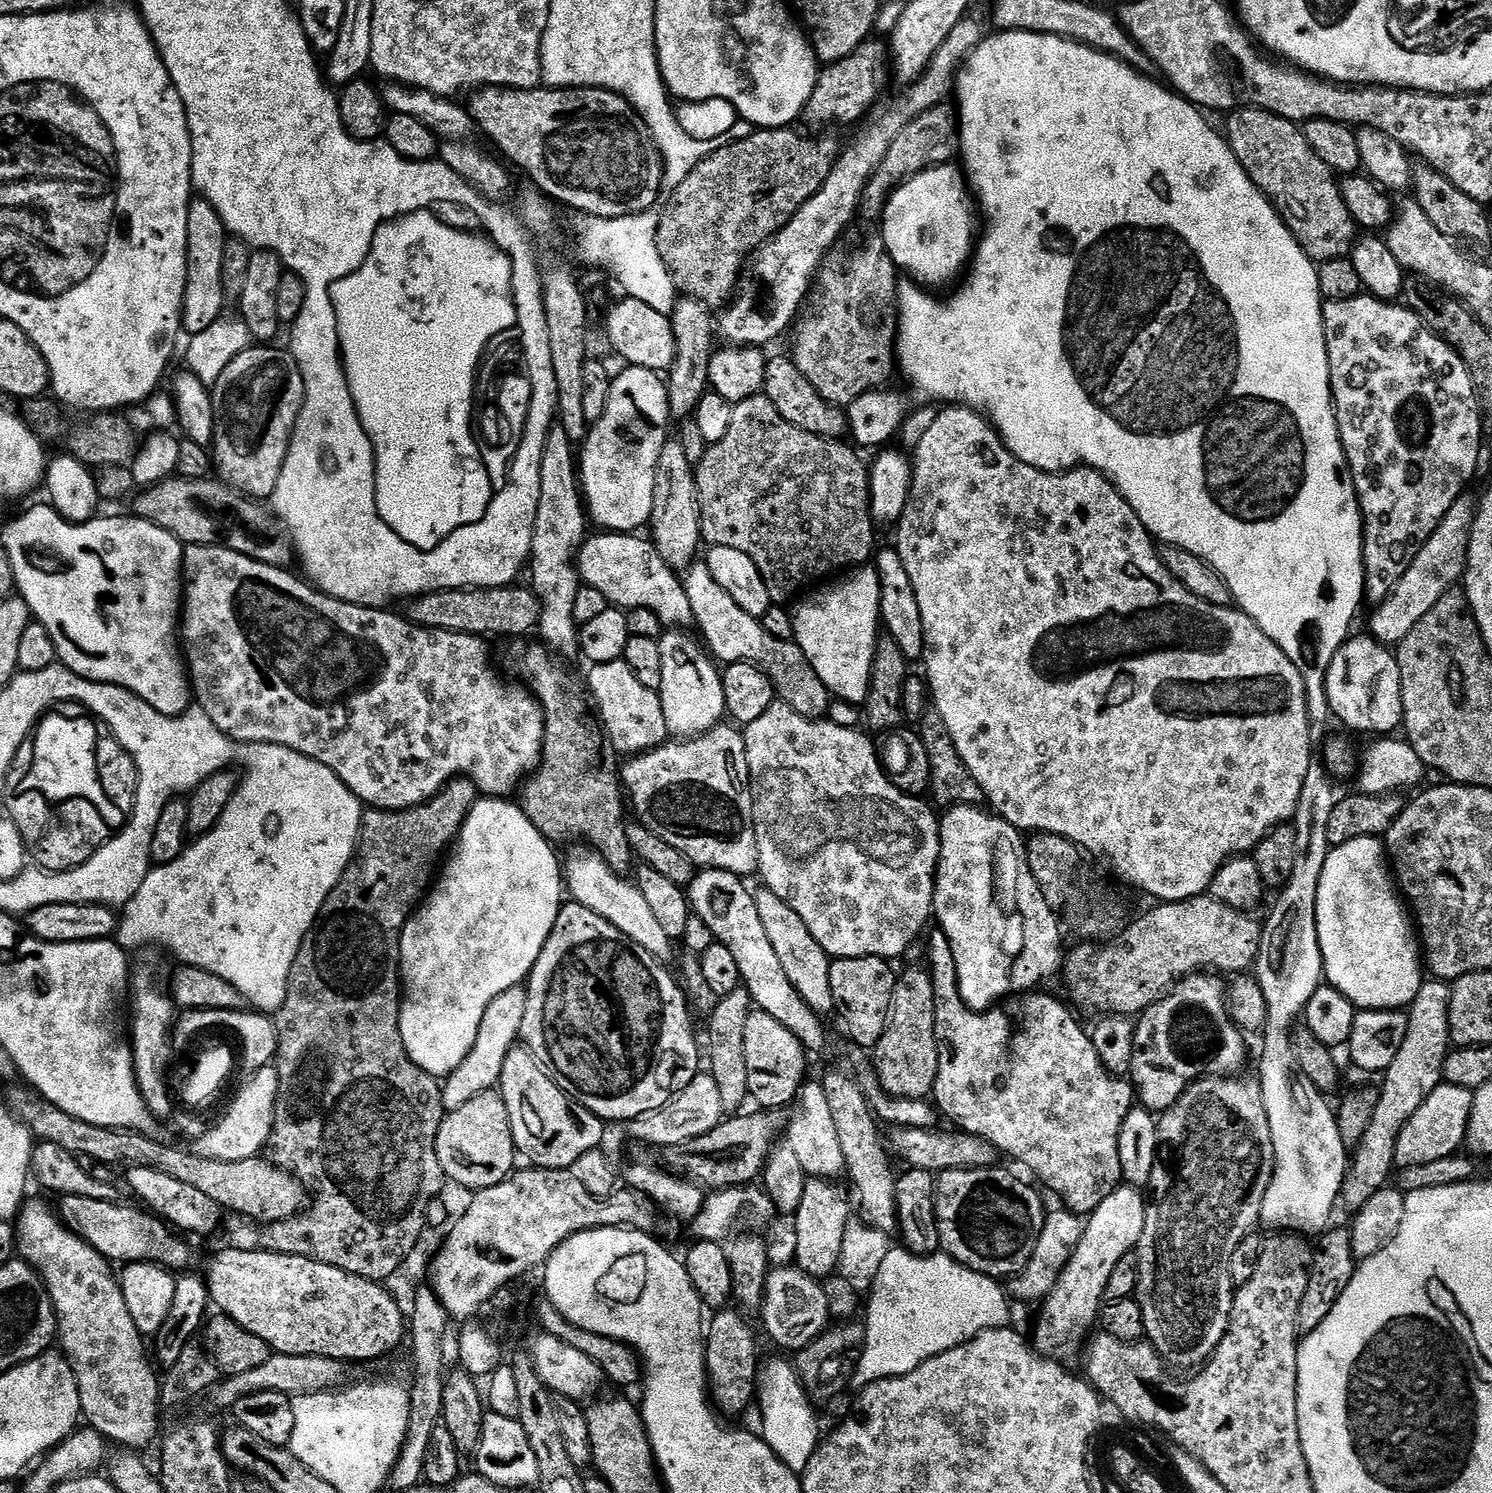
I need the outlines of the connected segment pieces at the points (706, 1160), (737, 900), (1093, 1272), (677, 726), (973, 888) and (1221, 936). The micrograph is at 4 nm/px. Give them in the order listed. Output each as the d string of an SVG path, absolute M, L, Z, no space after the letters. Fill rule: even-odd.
M755 1110L749 1116L736 1114L731 1118L720 1121L720 1125L710 1134L674 1144L671 1148L663 1149L663 1167L669 1172L699 1184L705 1190L722 1188L738 1188L753 1183L752 1179L759 1177L768 1160L768 1153L777 1143L776 1135L783 1133L786 1128L785 1113L780 1110Z
M717 868L699 871L688 885L686 895L689 907L695 917L715 935L720 944L726 946L738 962L740 983L750 994L753 1005L759 1011L770 1014L777 1022L782 1022L798 1042L802 1042L809 1053L820 1052L828 1044L828 1032L824 1029L821 1017L794 990L790 978L786 978L786 969L774 951L770 937L762 926L756 897L750 891L741 877L733 872Z
M1131 1186L1116 1188L1114 1194L1110 1194L1110 1198L1106 1198L1106 1202L1102 1202L1102 1206L1095 1208L1092 1215L1087 1217L1082 1242L1078 1242L1078 1250L1074 1250L1054 1290L1050 1290L1050 1294L1042 1301L1044 1313L1036 1324L1036 1340L1034 1339L1034 1347L1041 1356L1057 1362L1069 1362L1068 1360L1074 1359L1079 1352L1081 1355L1093 1331L1092 1323L1095 1325L1100 1319L1100 1310L1105 1303L1104 1291L1106 1282L1110 1282L1110 1273L1114 1271L1114 1266L1118 1266L1118 1262L1122 1262L1122 1258L1126 1258L1126 1254L1137 1251L1142 1238L1142 1226L1146 1226L1146 1196L1141 1189Z
M668 630L659 639L662 650L662 686L658 691L662 714L666 714L668 735L672 738L706 734L726 716L721 669L710 659L705 645L695 635L688 635L692 634L684 630Z
M957 804L955 808L947 809L939 817L940 821L940 857L936 867L936 885L934 886L934 902L932 908L973 908L976 912L940 912L936 916L939 931L950 938L950 950L954 950L954 966L960 987L960 996L968 1008L976 1012L987 1012L1000 999L1007 997L1008 991L1008 954L1016 952L1022 942L1022 928L1018 920L1008 920L1008 910L1016 910L1016 900L1010 888L1006 888L1006 938L1004 938L1004 960L1000 960L998 944L996 944L996 924L998 924L998 910L990 904L990 858L992 858L992 844L996 840L1017 840L1021 835L1019 828L1006 822L1001 816L993 814L980 806L971 804Z
M1208 894L1193 900L1160 902L1152 907L1156 908L1133 924L1131 921L1122 938L1115 942L1080 942L1073 952L1067 953L1062 972L1072 995L1071 1003L1077 1009L1132 1018L1155 1004L1177 980L1186 976L1205 970L1244 974L1255 965L1262 931L1261 921L1256 921L1255 915L1234 910Z

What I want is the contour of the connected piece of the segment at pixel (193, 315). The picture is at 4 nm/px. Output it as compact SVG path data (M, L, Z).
M193 198L186 214L186 246L188 247L188 285L184 291L182 328L192 338L200 338L208 333L210 326L225 315L226 297L222 286L222 254L230 234L224 228L218 210L203 198Z

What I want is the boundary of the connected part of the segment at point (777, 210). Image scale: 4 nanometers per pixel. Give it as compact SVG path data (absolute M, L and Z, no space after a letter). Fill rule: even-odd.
M791 127L762 128L753 131L752 136L748 138L742 138L741 141L734 141L723 146L716 153L710 154L704 161L700 161L698 166L695 166L694 170L690 171L690 174L686 174L683 182L667 197L668 205L662 210L659 209L660 225L656 228L658 254L662 254L662 262L666 262L668 270L672 274L672 279L676 281L677 289L685 297L701 300L709 310L723 309L733 299L742 279L742 273L756 249L761 248L763 244L767 244L777 232L783 230L790 222L790 218L794 218L797 210L826 182L826 178L832 172L832 165L838 155L835 138L824 136L821 140L815 140L812 136L799 136L798 133L792 131L796 130Z

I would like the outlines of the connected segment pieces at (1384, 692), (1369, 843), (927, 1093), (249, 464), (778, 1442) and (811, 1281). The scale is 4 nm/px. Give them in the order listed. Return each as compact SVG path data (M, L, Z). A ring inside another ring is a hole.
M1370 634L1364 636L1349 635L1344 644L1330 662L1328 668L1322 672L1322 690L1328 699L1328 710L1348 728L1356 732L1376 732L1372 734L1392 734L1404 722L1402 710L1402 674L1398 670L1398 662L1391 647L1385 646L1379 640L1373 639Z
M1375 836L1354 838L1345 844L1335 845L1329 851L1326 866L1322 866L1322 878L1318 882L1316 925L1324 974L1331 987L1346 994L1346 998L1350 998L1350 1002L1360 1010L1407 1009L1426 979L1422 971L1422 945L1418 939L1417 929L1410 919L1409 909L1398 895L1397 885L1390 875L1383 839Z
M908 968L897 975L888 1025L874 1049L875 1079L892 1096L915 1100L931 1097L938 1078L938 1042L934 1034L934 982L931 971L921 968Z
M253 346L238 354L238 358L222 370L222 378L218 378L218 382L210 388L216 431L210 451L215 475L236 491L253 498L271 498L274 494L282 466L288 457L292 431L304 405L304 379L299 364L291 351L284 349L283 352L272 347L276 346Z
M768 1360L765 1364L763 1361L758 1372L758 1408L759 1404L759 1431L763 1440L791 1472L803 1474L820 1445L822 1431L820 1432L820 1424L816 1421L817 1409L813 1401L809 1400L800 1375L789 1361L788 1364L784 1360Z
M795 1266L773 1267L769 1271L764 1287L764 1303L760 1305L758 1315L764 1319L769 1338L778 1347L791 1350L799 1350L814 1342L814 1338L823 1334L830 1324L823 1283Z

